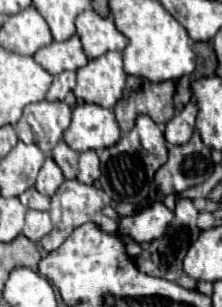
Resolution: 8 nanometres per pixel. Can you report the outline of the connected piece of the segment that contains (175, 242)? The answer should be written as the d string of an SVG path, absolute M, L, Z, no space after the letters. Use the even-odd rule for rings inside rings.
M179 199L177 201L177 211L179 217L175 217L173 225L167 229L167 233L161 237L161 239L155 239L153 243L149 243L149 247L139 255L135 257L135 265L141 273L147 273L147 275L155 275L155 277L161 277L161 279L167 279L171 283L177 283L185 289L197 289L197 281L195 279L189 279L183 271L183 257L189 249L189 245L193 243L195 237L199 237L199 227L195 223L195 211L187 211L187 209L193 209L193 207L185 207L185 205L193 205L189 199ZM189 213L189 215L185 215Z

